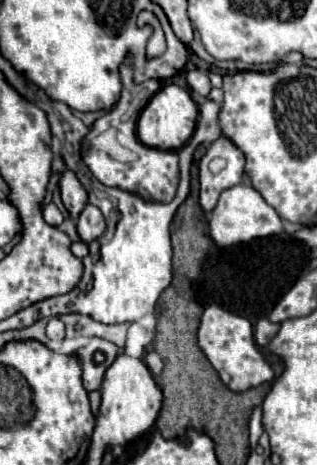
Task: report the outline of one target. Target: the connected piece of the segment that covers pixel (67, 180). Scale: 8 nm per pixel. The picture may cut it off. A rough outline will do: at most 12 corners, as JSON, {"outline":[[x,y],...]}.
{"outline":[[69,170],[61,174],[59,188],[65,208],[77,220],[89,194]]}

